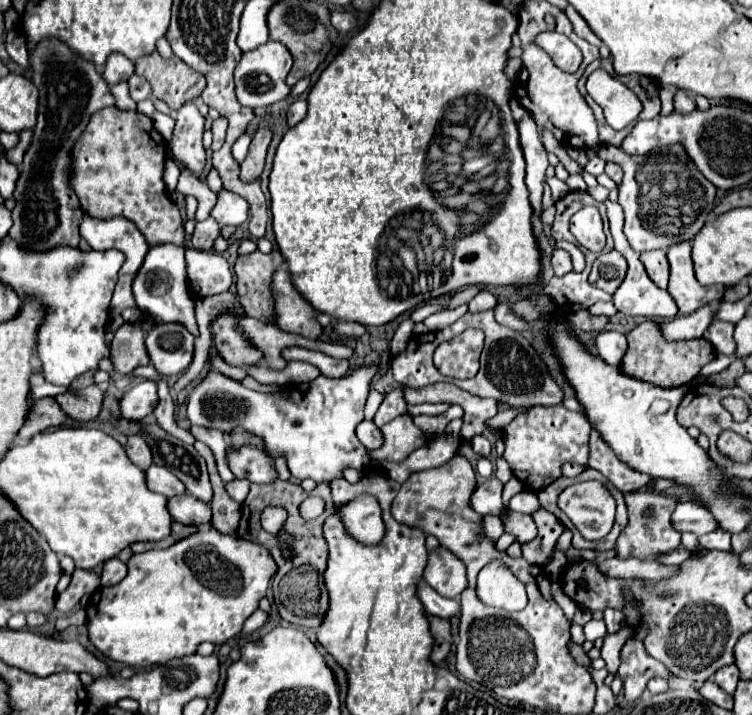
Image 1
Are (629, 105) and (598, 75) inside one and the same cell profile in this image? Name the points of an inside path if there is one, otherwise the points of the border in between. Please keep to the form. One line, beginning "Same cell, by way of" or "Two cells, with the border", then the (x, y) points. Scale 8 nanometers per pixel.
Same cell, by way of (617, 87)

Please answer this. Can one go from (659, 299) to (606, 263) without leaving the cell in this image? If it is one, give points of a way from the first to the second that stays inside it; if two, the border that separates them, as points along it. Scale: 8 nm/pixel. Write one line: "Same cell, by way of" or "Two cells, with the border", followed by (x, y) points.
Two cells, with the border (612, 295), (623, 283), (628, 270), (627, 260), (615, 249)

